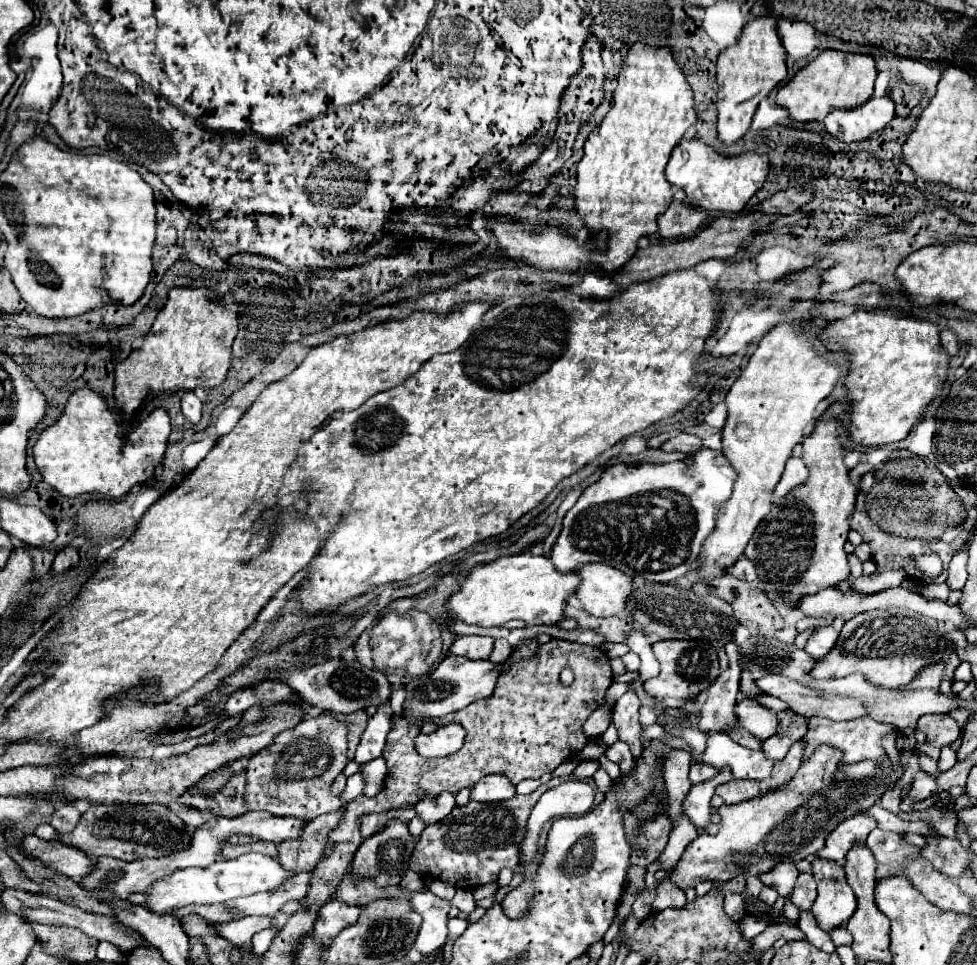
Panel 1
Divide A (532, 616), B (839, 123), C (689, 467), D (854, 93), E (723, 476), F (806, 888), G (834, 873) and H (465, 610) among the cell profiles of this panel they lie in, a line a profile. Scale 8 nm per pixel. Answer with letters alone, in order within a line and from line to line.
A H
B
C E
D
F
G

